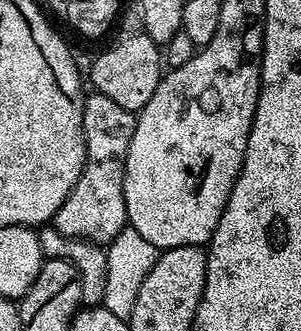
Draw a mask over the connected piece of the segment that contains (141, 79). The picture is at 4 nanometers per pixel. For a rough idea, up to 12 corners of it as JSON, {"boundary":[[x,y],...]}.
{"boundary":[[125,36],[93,60],[92,87],[134,114],[151,102],[162,49]]}

